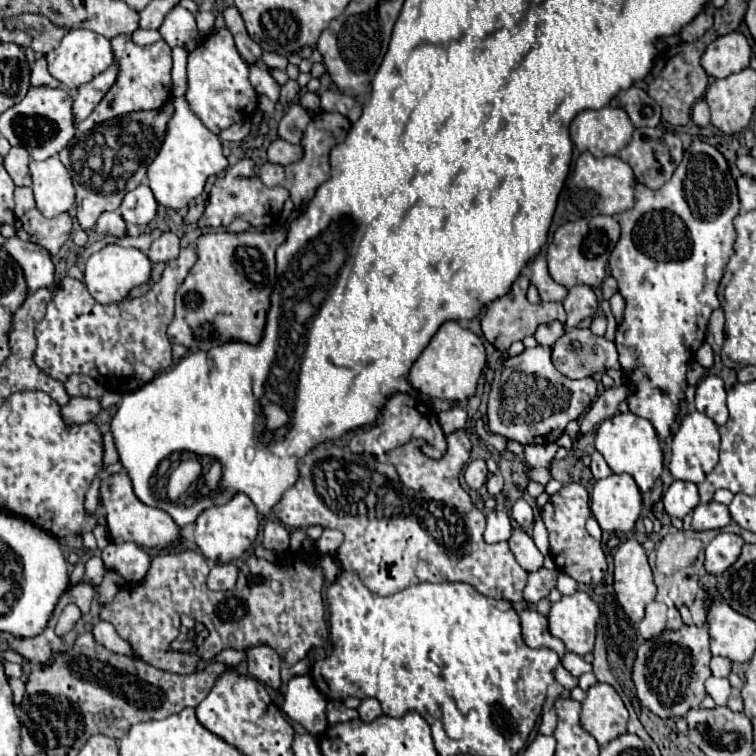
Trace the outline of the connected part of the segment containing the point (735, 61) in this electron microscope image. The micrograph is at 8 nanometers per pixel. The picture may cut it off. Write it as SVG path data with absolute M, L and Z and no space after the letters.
M741 32L719 36L711 42L701 58L701 66L713 78L727 78L749 66L751 46Z

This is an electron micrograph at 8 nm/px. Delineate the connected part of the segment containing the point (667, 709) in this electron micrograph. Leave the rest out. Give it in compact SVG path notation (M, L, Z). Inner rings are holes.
M683 624L679 630L663 630L657 640L645 640L639 644L633 660L631 680L641 706L659 718L679 718L691 708L699 708L701 700L707 696L703 684L711 676L709 660L711 650L707 624Z

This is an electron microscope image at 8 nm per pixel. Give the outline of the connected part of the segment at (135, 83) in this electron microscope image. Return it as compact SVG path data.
M119 34L111 40L111 46L121 66L117 82L105 94L105 98L97 104L97 108L83 122L79 122L77 128L81 132L93 128L95 124L101 124L105 120L111 120L115 116L121 116L133 110L161 108L171 98L171 48L167 46L167 42L159 40L151 46L137 46L135 42L131 42L127 34Z

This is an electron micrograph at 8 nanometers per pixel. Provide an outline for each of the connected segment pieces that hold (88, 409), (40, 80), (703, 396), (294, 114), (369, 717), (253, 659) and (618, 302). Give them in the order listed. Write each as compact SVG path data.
M75 396L69 400L67 406L63 406L63 416L71 424L85 424L93 420L101 412L99 398L89 396Z
M45 58L35 60L35 64L31 66L31 84L33 84L33 86L51 86L51 88L59 88L59 86L61 86L61 82L55 80L55 78L49 74Z
M707 374L699 380L695 388L695 408L707 414L717 426L725 424L729 418L727 404L725 404L725 388L723 380L715 374Z
M291 104L289 112L279 122L279 138L287 142L301 142L301 132L305 132L309 122L311 116L299 104Z
M363 698L357 712L359 712L363 722L373 722L377 716L383 714L383 710L381 710L381 706L379 706L379 702L375 698Z
M251 646L245 650L245 662L247 662L247 670L251 676L255 676L259 682L279 688L281 686L281 656L269 648L269 646Z
M617 292L611 300L611 312L613 312L613 316L615 316L615 320L617 320L617 324L623 320L623 310L625 310L625 298Z

